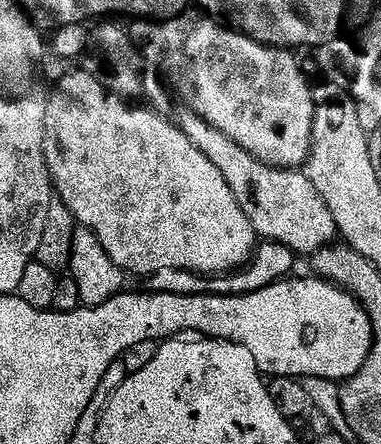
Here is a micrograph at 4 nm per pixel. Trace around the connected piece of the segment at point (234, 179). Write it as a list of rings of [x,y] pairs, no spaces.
[[[185,107],[182,110],[175,117],[177,128],[187,135],[196,149],[211,159],[211,163],[215,163],[215,167],[219,167],[219,175],[227,179],[231,195],[239,199],[239,207],[243,207],[243,215],[251,219],[251,227],[257,232],[258,238],[274,241],[295,255],[312,255],[338,240],[335,219],[331,211],[327,211],[327,203],[323,203],[319,191],[315,191],[304,172],[273,169],[270,165],[257,161],[247,151],[243,151],[243,147],[227,139],[227,135],[215,131],[215,127],[211,127],[192,109]]]

